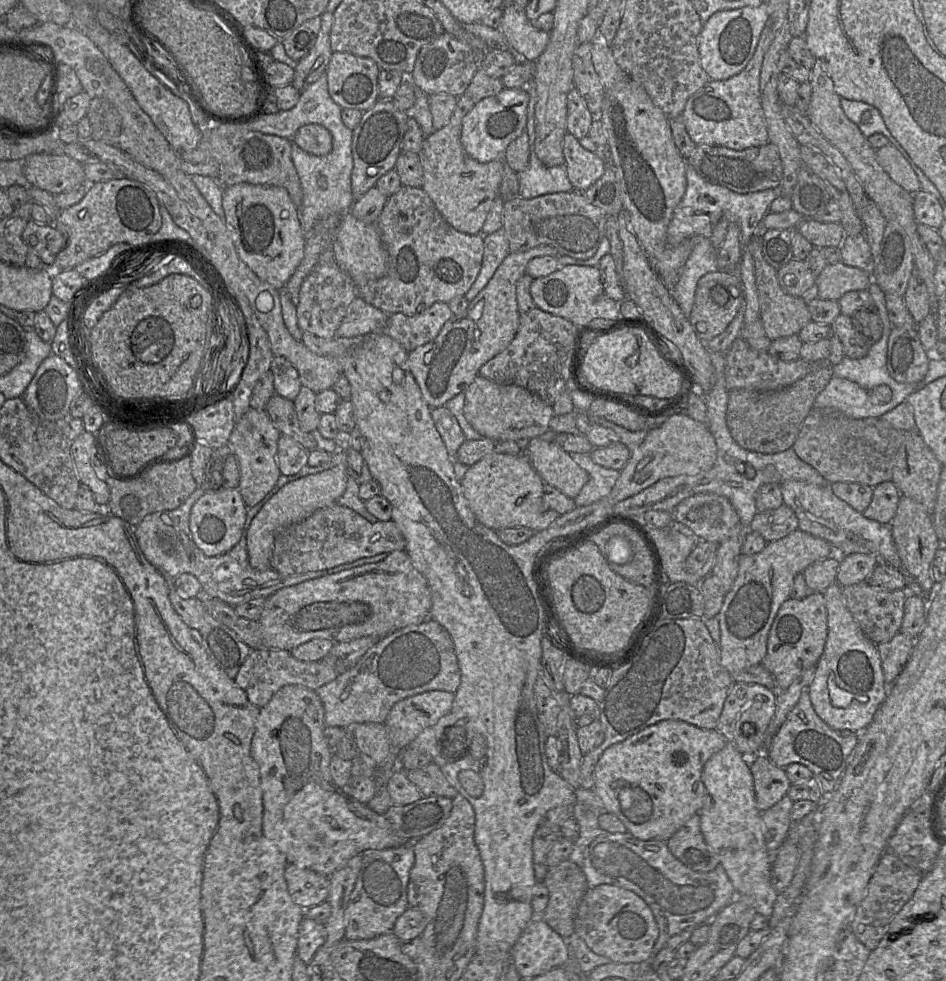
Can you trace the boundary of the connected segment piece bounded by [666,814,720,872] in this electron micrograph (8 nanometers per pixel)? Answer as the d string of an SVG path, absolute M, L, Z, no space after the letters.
M694 814L666 842L673 856L695 872L710 872L720 865L704 840L700 814Z

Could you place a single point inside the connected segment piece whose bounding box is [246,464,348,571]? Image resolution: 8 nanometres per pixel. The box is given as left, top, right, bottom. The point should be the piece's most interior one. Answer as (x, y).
(295, 501)

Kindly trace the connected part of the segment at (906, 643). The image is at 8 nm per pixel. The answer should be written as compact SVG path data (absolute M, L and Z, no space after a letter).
M900 631L890 641L877 645L884 679L888 686L895 682L907 664L914 647L915 639Z

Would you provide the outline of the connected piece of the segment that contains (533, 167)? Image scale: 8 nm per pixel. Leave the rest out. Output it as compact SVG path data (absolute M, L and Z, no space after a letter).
M526 86L529 94L527 106L526 131L528 134L529 145L529 163L525 170L517 172L519 180L518 197L523 199L532 199L545 194L558 192L570 192L574 188L571 185L565 164L548 168L543 165L535 152L535 105L536 91Z

